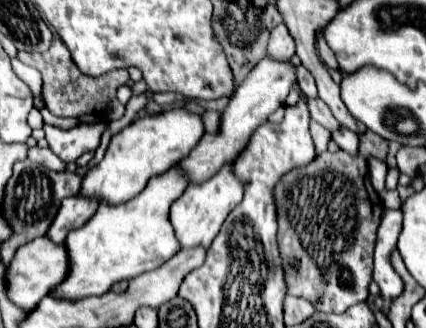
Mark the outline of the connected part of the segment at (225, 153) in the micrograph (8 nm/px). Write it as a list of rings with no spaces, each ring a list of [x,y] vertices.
[[[264,57],[244,79],[244,83],[236,89],[228,107],[222,113],[222,127],[216,135],[206,133],[200,143],[190,151],[190,155],[180,161],[180,167],[188,171],[190,183],[202,183],[210,179],[224,163],[232,163],[248,145],[252,133],[258,125],[262,125],[270,113],[284,105],[292,85],[296,83],[296,69],[290,61],[276,61],[272,57]]]

